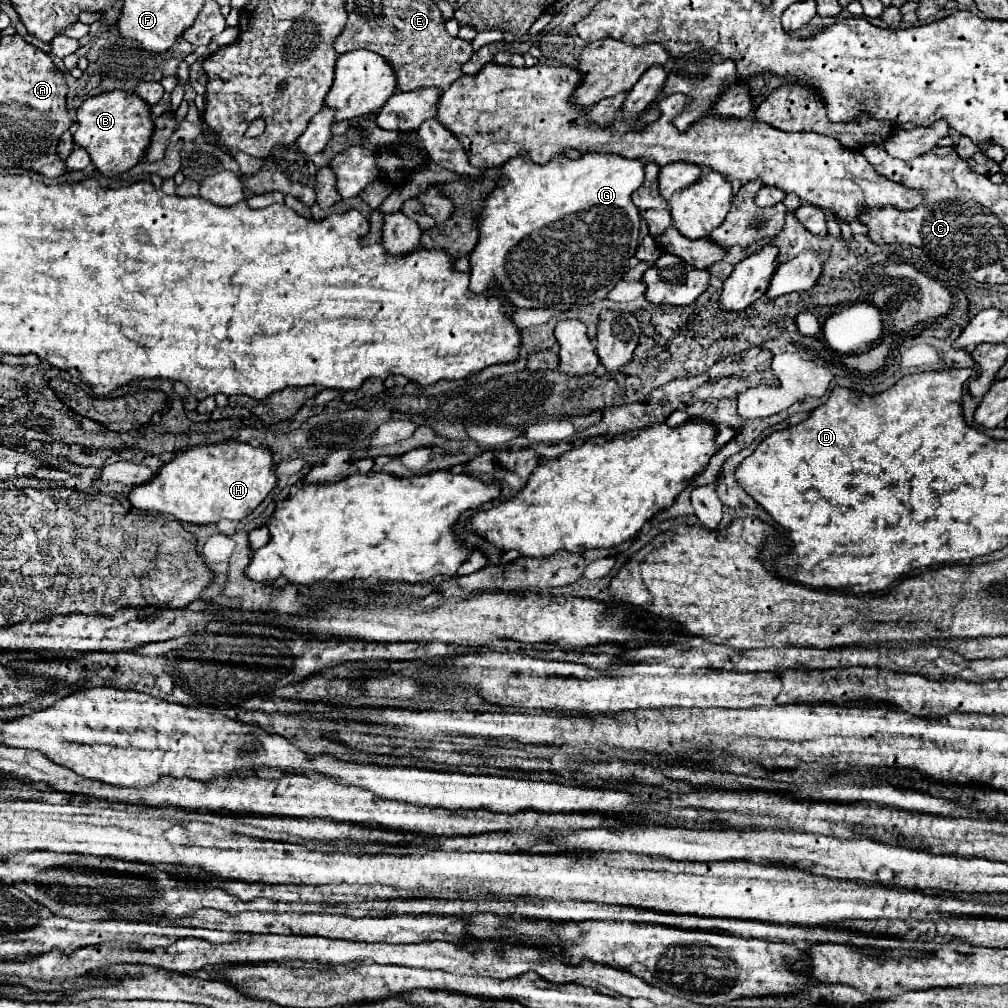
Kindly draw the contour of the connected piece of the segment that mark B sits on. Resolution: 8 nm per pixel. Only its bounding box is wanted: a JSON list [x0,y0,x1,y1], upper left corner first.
[74,91,154,177]

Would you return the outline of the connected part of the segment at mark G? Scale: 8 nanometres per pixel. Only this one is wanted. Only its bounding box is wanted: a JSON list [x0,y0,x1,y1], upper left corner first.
[470,153,644,311]

